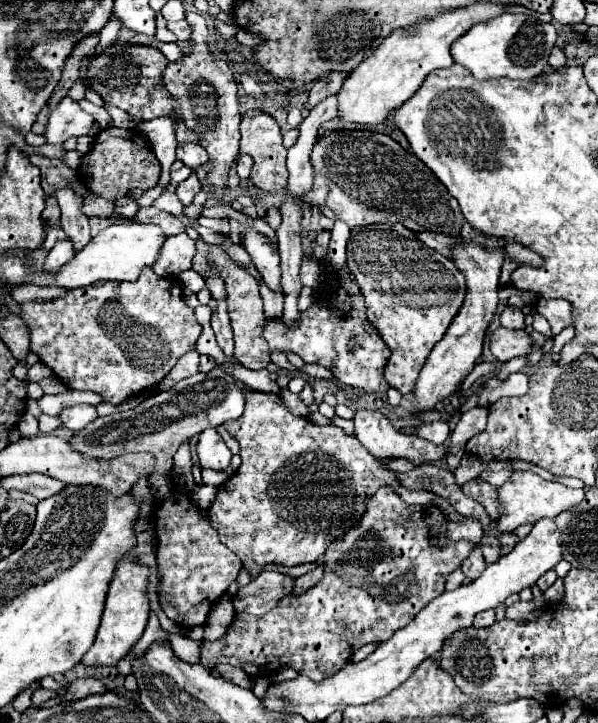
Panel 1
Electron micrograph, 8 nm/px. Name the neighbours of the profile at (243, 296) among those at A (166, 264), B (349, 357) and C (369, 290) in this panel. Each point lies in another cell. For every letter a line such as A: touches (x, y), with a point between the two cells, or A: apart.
A: touches (194, 254)
B: touches (264, 337)
C: apart

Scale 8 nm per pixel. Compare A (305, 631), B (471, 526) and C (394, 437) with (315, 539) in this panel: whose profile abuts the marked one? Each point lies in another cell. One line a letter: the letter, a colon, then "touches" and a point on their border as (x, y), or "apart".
A: touches (365, 510)
B: touches (454, 520)
C: touches (367, 450)

